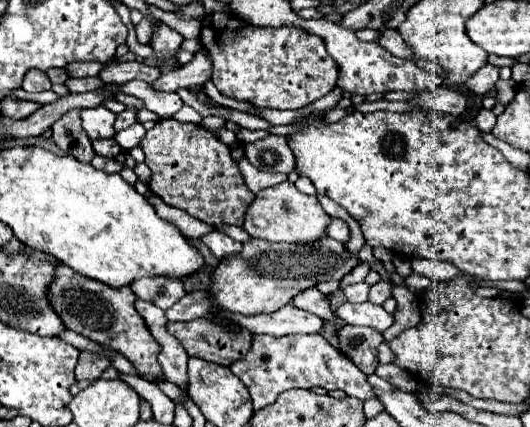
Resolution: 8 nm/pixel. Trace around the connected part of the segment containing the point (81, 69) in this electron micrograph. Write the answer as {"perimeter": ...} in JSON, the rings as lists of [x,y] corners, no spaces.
{"perimeter":[[[69,63],[65,71],[69,77],[95,77],[101,67],[105,65],[103,63]]]}

